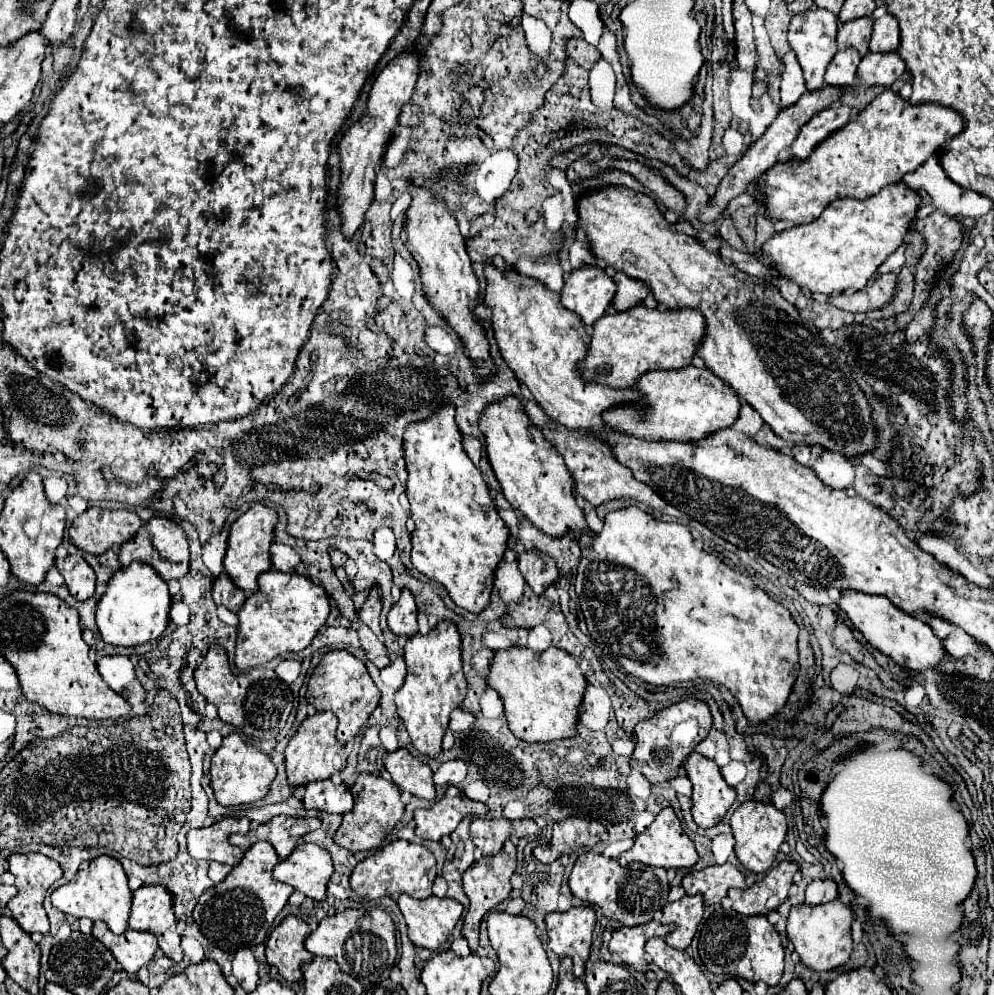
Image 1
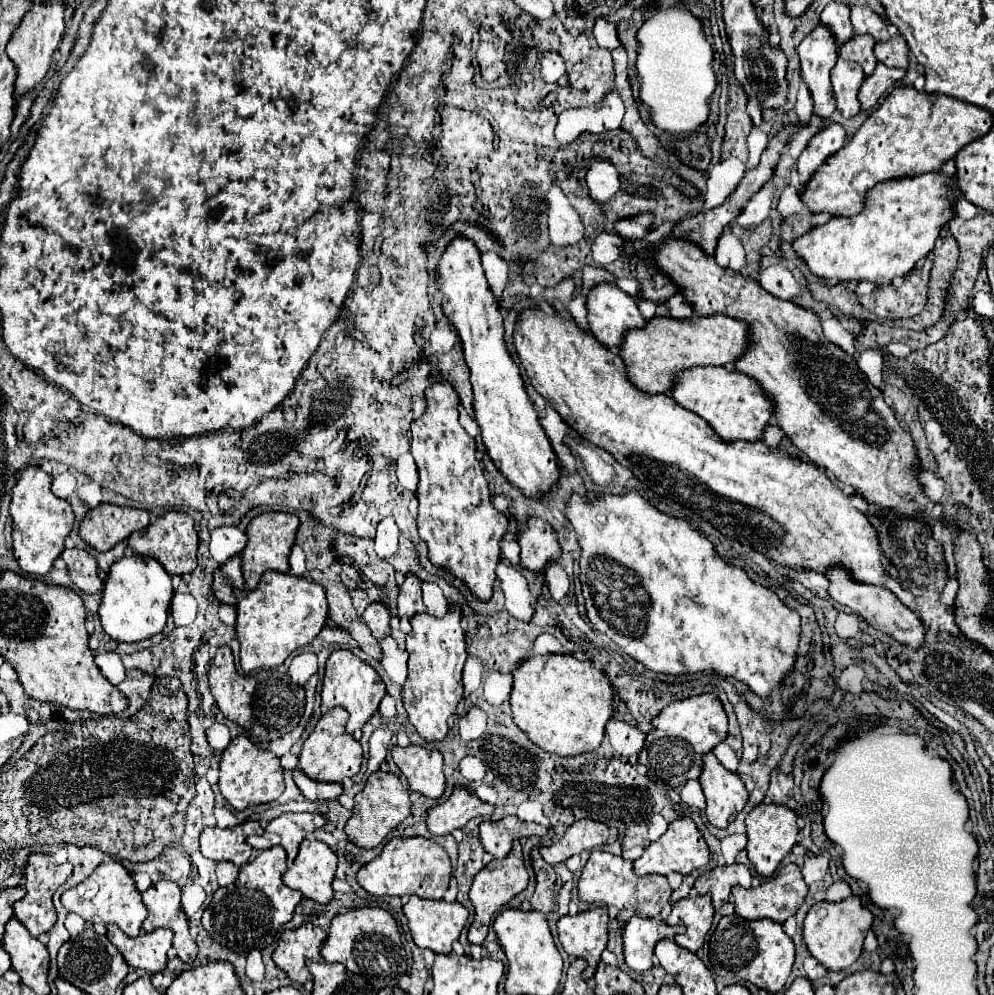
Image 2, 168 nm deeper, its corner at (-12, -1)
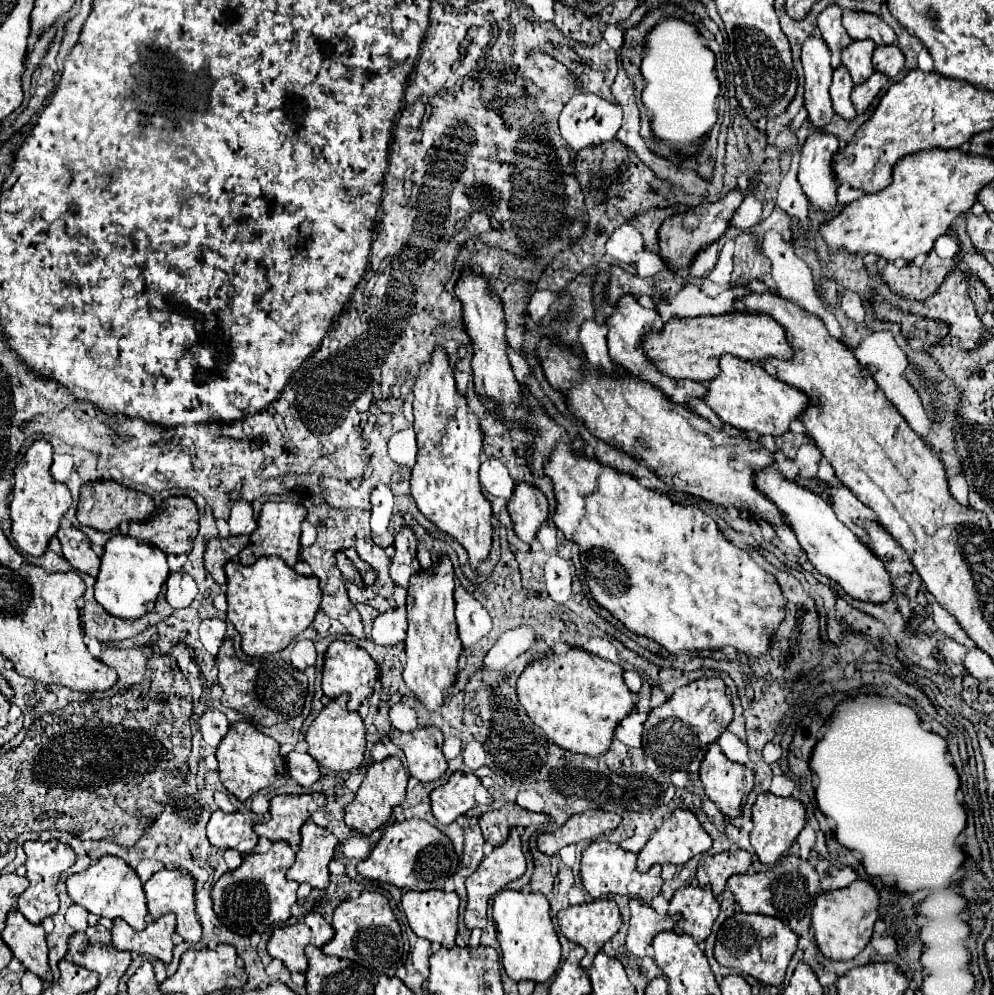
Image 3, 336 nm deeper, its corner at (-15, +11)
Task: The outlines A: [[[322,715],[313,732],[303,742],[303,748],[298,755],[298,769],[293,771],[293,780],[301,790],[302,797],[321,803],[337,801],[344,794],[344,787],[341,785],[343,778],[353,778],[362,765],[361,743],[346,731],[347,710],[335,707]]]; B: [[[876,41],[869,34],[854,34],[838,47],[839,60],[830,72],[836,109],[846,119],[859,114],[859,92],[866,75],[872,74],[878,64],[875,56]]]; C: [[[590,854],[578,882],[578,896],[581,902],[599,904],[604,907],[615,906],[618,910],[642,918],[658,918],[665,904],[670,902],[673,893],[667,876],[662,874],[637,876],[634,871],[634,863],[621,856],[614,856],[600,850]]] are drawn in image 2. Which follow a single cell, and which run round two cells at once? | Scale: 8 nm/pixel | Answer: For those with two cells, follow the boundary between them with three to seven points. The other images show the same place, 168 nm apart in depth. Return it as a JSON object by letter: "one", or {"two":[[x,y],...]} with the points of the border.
{"A":{"two":[[298,770],[317,781],[340,783]]},"B":{"two":[[840,56],[842,59],[857,62],[865,75]]},"C":"one"}

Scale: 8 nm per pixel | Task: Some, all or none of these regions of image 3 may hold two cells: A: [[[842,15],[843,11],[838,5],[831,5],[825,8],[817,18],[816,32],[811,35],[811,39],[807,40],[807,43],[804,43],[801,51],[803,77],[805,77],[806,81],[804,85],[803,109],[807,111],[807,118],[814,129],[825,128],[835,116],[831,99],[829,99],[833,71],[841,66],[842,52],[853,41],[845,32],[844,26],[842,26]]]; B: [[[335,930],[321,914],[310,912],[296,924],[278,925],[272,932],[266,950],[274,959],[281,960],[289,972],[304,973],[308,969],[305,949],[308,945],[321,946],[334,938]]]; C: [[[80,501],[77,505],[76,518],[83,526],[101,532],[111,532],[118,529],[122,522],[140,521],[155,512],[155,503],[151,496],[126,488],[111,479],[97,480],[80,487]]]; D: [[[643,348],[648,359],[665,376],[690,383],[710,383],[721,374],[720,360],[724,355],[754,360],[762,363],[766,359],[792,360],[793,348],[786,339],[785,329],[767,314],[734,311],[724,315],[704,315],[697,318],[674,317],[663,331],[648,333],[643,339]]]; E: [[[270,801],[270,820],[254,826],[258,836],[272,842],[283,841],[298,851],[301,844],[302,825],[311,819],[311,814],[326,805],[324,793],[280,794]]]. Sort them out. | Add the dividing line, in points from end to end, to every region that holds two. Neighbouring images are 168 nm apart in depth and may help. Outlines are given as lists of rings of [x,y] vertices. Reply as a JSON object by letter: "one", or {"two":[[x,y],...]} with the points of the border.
{"A":{"two":[[816,32],[830,52],[830,64],[833,70]]},"B":"one","C":"one","D":"one","E":"one"}

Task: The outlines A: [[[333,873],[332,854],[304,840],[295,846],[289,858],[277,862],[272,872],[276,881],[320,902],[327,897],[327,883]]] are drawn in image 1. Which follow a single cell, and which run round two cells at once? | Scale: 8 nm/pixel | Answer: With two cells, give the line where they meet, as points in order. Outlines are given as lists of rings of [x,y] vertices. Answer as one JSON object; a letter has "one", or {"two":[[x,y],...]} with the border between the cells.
{"A":"one"}

